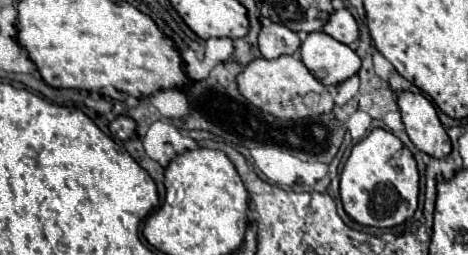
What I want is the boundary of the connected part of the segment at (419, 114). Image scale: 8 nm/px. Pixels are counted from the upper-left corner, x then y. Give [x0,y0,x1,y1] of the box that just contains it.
[397,93,451,157]

